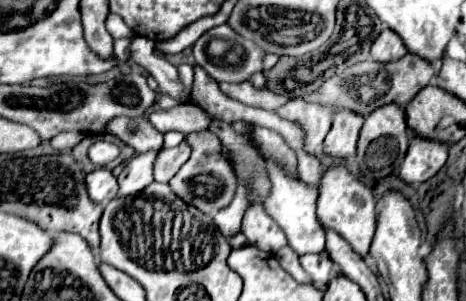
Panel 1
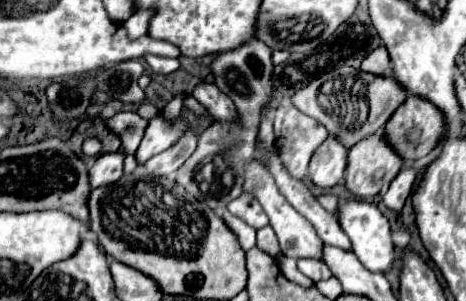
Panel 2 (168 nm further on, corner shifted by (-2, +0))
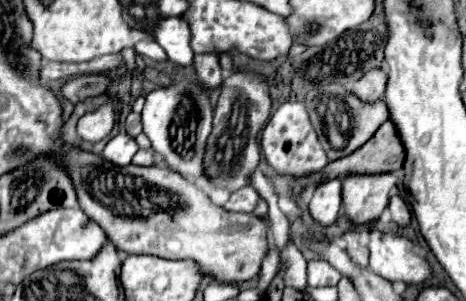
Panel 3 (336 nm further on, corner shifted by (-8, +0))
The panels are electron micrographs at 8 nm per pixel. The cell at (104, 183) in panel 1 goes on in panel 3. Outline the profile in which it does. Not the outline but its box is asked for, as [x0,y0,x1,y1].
[102,131,138,165]

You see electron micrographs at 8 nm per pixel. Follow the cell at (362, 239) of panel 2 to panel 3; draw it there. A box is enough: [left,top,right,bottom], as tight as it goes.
[370,231,432,285]

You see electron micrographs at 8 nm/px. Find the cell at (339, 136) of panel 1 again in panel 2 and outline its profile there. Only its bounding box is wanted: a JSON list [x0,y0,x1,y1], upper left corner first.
[310,135,348,189]

